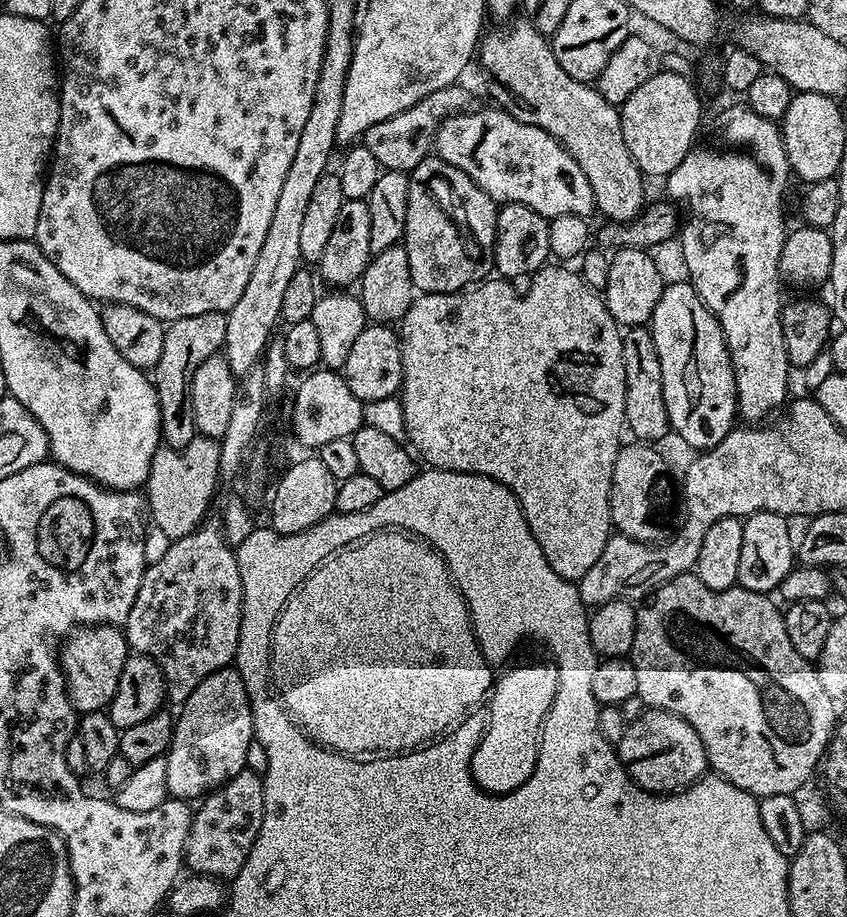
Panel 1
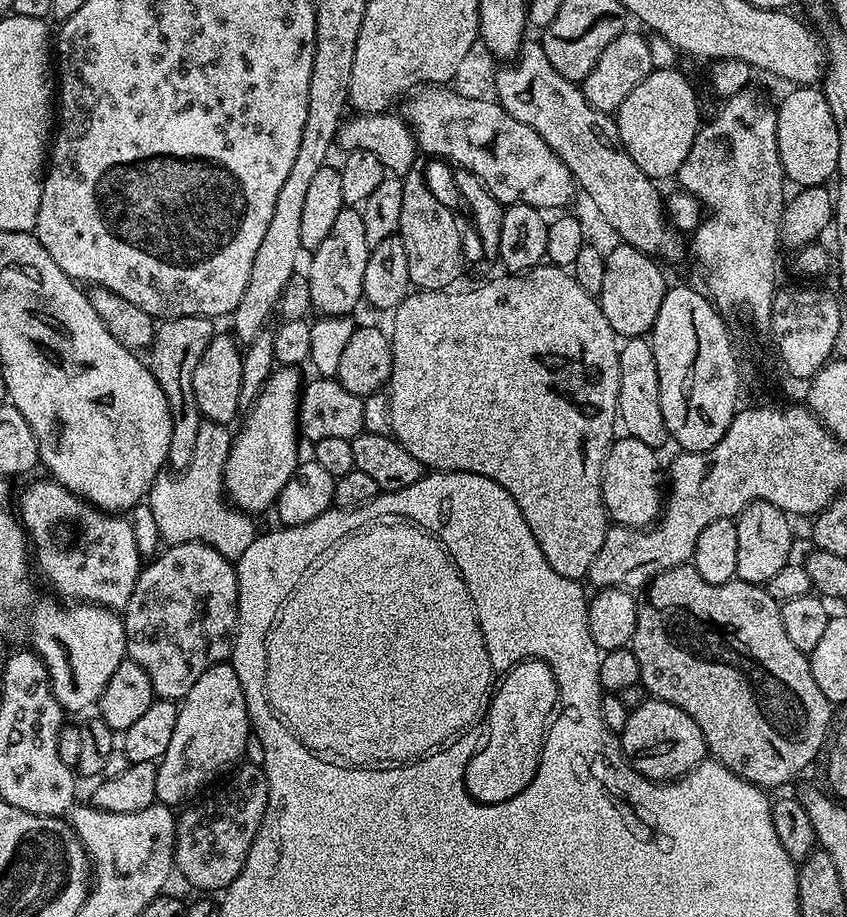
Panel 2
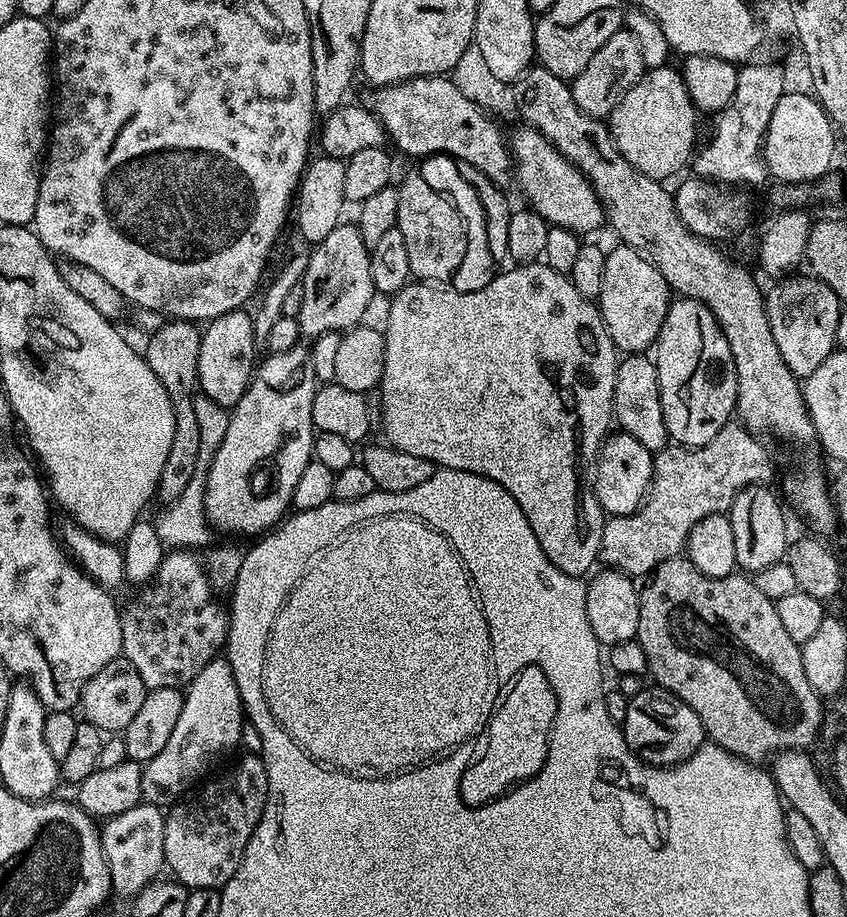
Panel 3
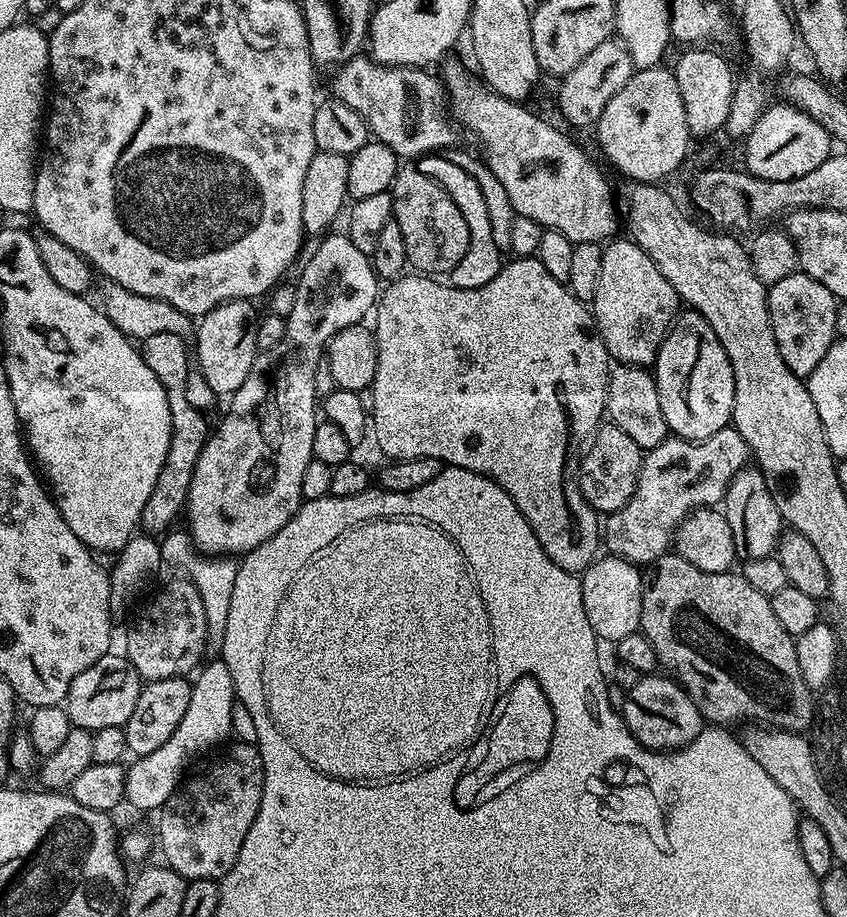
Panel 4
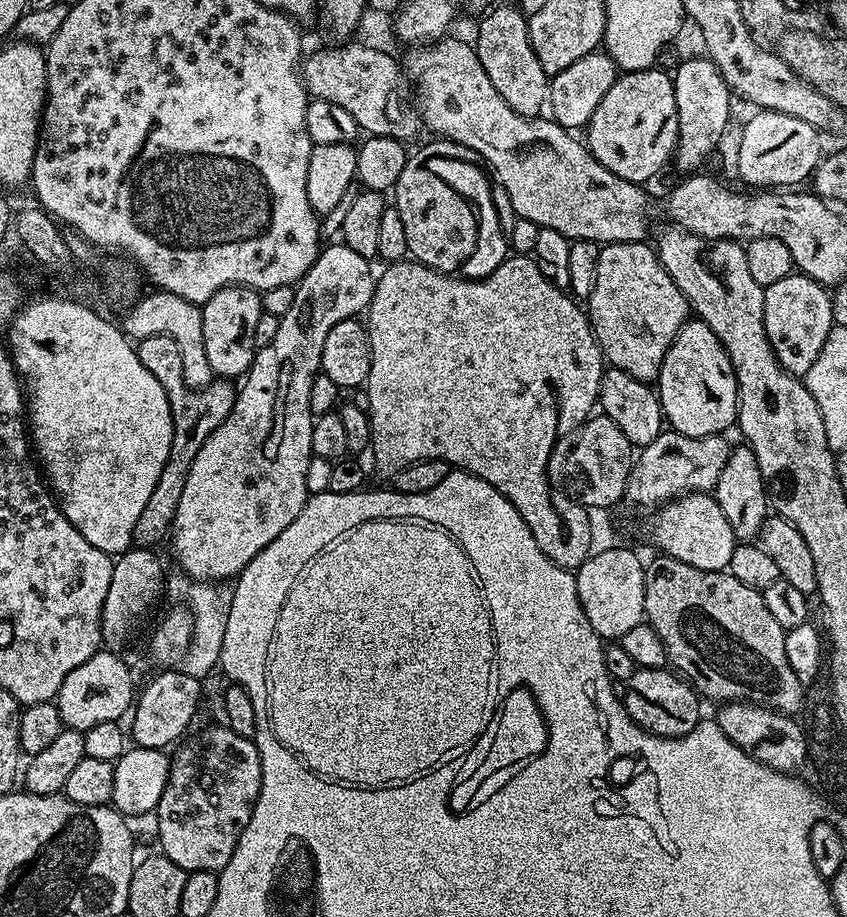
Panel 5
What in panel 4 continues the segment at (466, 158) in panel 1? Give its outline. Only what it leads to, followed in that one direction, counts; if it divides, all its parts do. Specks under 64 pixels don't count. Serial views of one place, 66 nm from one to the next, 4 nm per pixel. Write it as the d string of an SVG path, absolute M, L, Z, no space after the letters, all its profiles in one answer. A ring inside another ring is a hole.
M361 54L335 69L332 92L337 97L332 96L360 115L369 133L379 143L390 146L396 156L419 158L451 149L457 143L458 128L450 119L445 85L437 77L436 81L430 73L422 68L395 68L379 64L371 55Z

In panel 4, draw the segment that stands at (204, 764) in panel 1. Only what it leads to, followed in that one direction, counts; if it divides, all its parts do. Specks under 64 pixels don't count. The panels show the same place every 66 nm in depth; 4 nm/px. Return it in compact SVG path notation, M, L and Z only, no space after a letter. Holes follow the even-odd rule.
M223 659L210 660L195 673L191 681L190 710L186 710L186 718L178 722L178 730L174 730L174 734L161 749L133 759L132 764L129 763L127 767L125 801L138 810L159 811L179 788L184 776L182 772L190 760L220 740L229 739L232 731L232 707L238 702L234 682L230 678L230 670L226 670Z

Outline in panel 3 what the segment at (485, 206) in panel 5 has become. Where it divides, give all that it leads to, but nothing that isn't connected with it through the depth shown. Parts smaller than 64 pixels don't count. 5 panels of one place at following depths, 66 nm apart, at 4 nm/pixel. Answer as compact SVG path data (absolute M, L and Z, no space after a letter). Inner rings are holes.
M444 153L423 157L418 164L417 171L434 190L444 194L458 210L466 230L466 253L462 263L450 278L450 286L458 293L473 293L488 286L496 275L495 260L490 253L488 233L486 231L486 214L480 202L480 196L470 182L466 181L458 171L457 161Z

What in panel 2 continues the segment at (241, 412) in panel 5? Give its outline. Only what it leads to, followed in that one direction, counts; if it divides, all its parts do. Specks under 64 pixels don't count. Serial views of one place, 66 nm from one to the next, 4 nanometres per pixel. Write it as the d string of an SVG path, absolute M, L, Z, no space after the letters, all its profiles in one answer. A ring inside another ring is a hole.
M346 206L338 214L330 234L322 246L311 253L306 269L310 282L310 302L320 316L346 316L355 313L356 303L364 294L364 275L370 245L366 242L366 226L362 226L362 214L352 206ZM280 366L268 375L264 388L258 394L258 398L251 401L252 413L244 420L244 425L235 433L232 445L229 450L229 457L226 458L224 470L224 492L227 499L233 500L235 507L241 512L257 514L264 512L275 505L276 499L280 497L282 486L290 482L294 474L298 457L296 457L296 436L301 435L300 431L300 396L302 393L302 379L295 367Z

